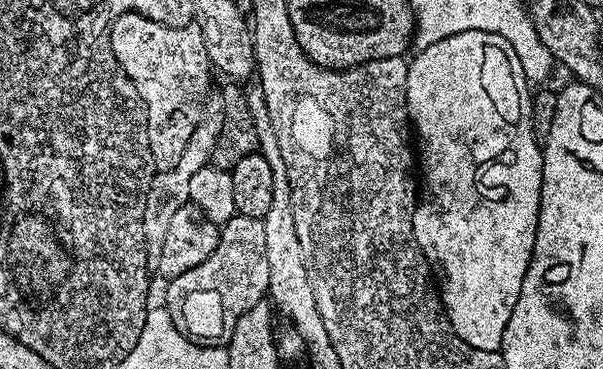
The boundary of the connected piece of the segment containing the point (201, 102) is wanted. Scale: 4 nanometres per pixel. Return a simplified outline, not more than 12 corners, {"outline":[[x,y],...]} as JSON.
{"outline":[[196,21],[145,23],[145,55],[115,61],[145,102],[154,168],[183,157],[210,98]]}

